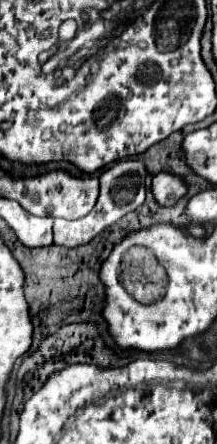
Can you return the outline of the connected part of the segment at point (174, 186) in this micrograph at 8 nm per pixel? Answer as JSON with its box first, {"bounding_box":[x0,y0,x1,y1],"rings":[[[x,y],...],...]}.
{"bounding_box":[151,173,187,207],"rings":[[[159,173],[153,177],[151,193],[161,207],[171,207],[187,193],[187,185],[181,177],[175,177],[171,173]]]}

